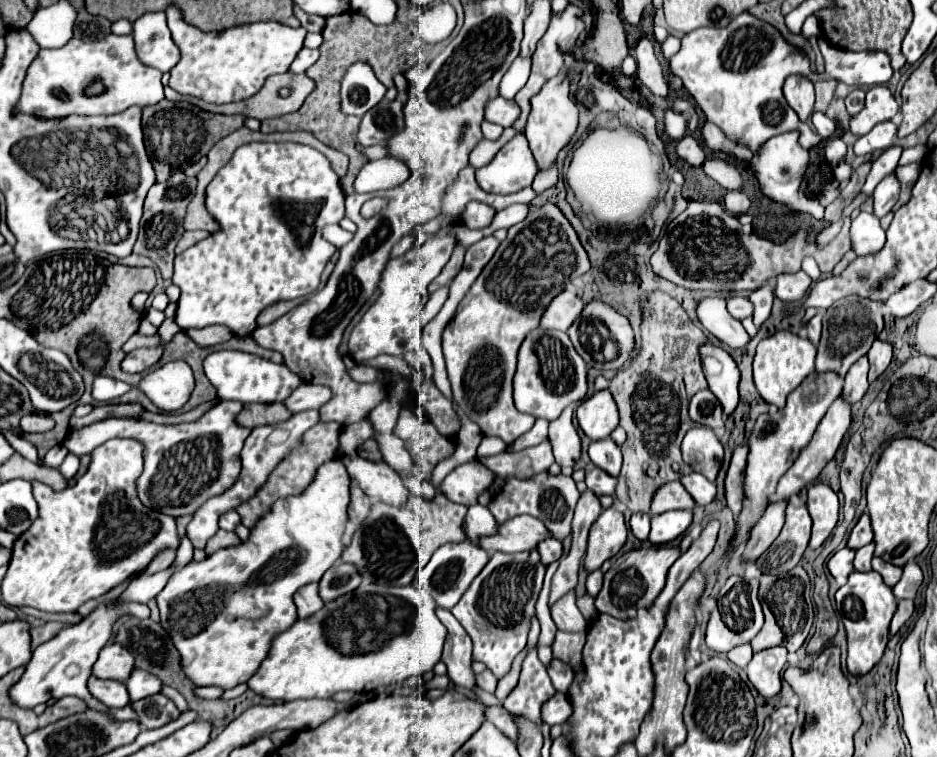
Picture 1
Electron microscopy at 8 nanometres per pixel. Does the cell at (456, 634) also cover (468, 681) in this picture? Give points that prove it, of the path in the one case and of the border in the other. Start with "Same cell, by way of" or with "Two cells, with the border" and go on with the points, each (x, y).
Same cell, by way of (457, 658)

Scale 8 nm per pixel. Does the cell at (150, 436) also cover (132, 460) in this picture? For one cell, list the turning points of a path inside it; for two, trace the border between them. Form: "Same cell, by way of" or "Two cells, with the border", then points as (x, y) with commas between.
Two cells, with the border (92, 455), (107, 440), (115, 438), (140, 440), (144, 444), (144, 470), (138, 481), (137, 492), (139, 498), (147, 508), (168, 514), (176, 519)

